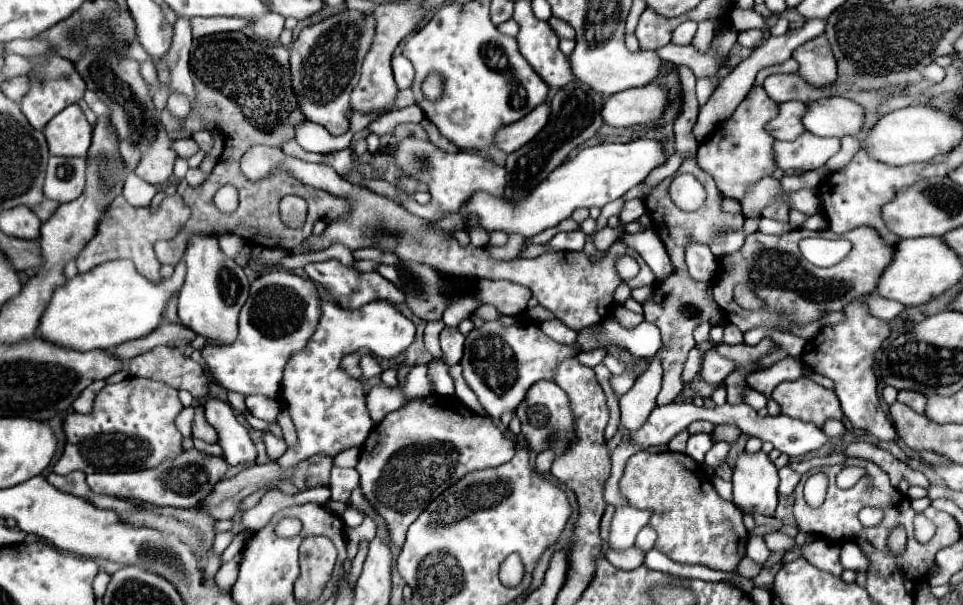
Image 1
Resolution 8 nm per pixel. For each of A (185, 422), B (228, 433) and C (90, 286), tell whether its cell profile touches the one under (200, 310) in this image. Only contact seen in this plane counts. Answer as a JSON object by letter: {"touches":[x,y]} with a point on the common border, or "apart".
{"A":"apart","B":"apart","C":{"touches":[185,276]}}

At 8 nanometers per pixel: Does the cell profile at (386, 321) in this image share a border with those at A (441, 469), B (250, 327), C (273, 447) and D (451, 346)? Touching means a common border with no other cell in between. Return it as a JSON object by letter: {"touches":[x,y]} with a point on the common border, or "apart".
{"A":{"touches":[366,436]},"B":{"touches":[300,350]},"C":{"touches":[282,454]},"D":"apart"}

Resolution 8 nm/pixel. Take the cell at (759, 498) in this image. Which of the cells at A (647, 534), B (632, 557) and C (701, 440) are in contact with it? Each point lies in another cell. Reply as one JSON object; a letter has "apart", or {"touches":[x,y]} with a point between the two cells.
{"A":"apart","B":"apart","C":"apart"}

